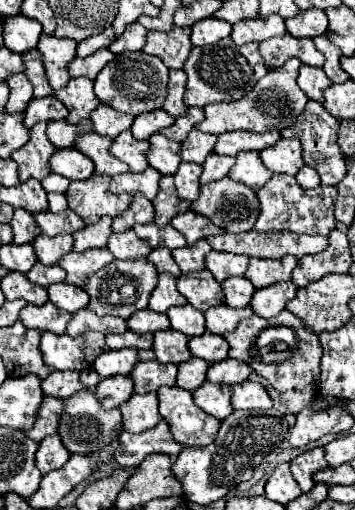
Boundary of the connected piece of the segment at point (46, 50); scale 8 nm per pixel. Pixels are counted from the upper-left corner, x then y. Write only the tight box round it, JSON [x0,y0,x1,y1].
[38,35,76,91]

